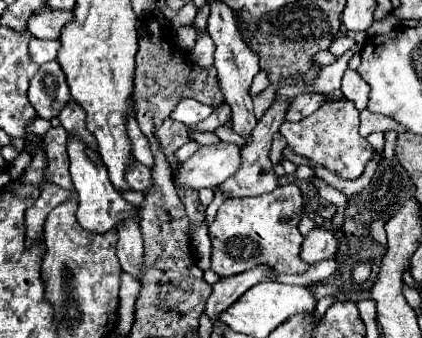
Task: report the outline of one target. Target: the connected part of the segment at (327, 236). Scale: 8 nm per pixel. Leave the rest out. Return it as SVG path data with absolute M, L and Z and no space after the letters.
M315 227L313 233L305 235L301 245L301 259L307 265L315 265L325 259L337 259L339 255L339 237L325 227Z

